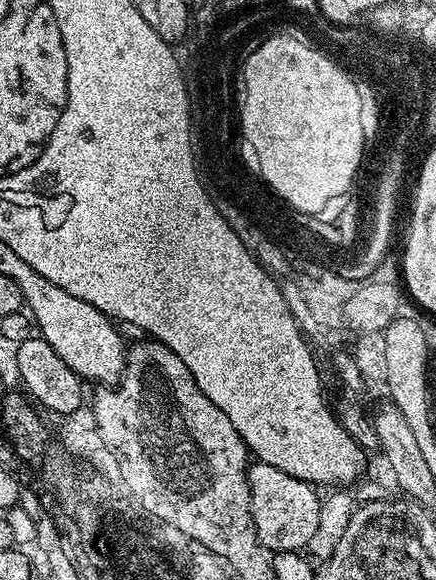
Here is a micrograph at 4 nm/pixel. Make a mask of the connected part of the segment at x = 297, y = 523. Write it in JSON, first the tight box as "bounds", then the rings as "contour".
{"bounds":[247,460,321,551],"contour":[[[255,460],[247,467],[251,515],[260,544],[267,550],[302,551],[317,532],[321,494],[312,483],[297,480],[273,464]]]}

